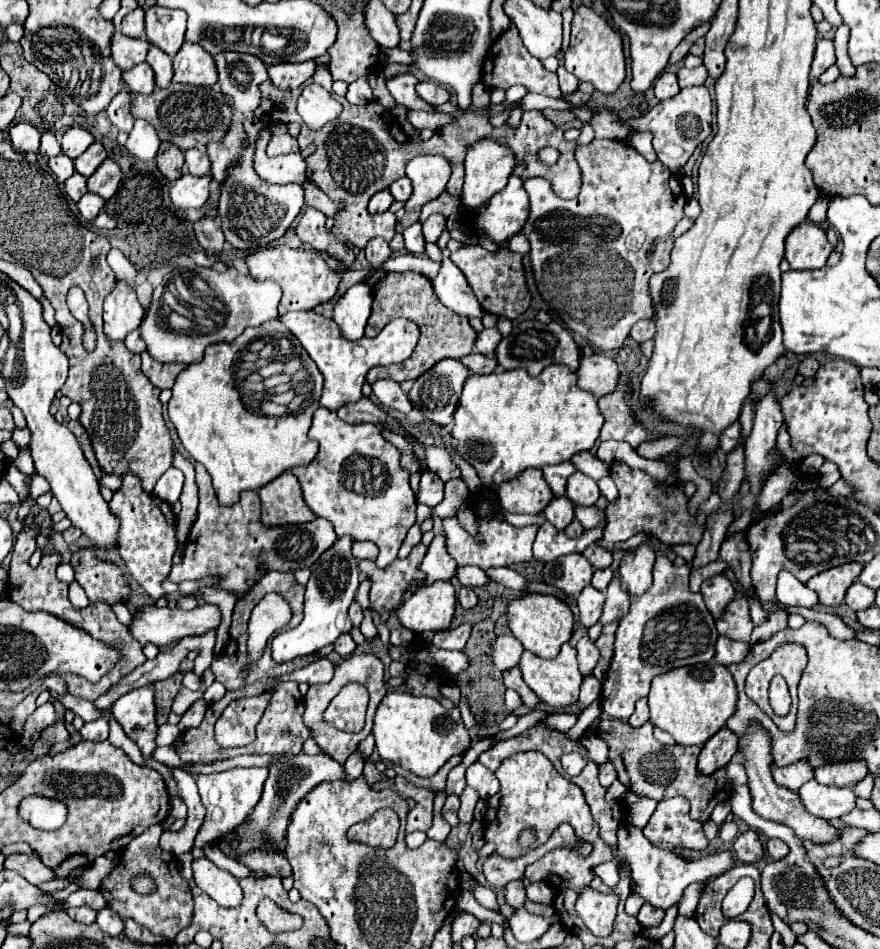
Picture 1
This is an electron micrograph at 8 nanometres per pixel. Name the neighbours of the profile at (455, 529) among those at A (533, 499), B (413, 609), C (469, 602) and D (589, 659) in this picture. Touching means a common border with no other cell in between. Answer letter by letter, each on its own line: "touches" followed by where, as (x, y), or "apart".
A: touches (499, 500)
B: apart
C: apart
D: apart

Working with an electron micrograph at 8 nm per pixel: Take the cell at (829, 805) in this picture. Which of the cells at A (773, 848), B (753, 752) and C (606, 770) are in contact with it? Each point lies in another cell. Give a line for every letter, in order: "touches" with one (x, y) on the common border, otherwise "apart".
A: apart
B: touches (807, 809)
C: apart

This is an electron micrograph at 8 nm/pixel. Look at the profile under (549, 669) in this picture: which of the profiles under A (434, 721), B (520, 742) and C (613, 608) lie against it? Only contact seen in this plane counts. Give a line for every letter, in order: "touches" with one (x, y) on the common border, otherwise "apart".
A: apart
B: apart
C: apart

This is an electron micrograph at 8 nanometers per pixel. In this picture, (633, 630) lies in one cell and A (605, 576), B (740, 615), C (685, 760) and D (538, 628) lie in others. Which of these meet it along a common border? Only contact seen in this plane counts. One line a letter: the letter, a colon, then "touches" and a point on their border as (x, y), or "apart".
A: apart
B: touches (716, 627)
C: touches (618, 719)
D: apart

